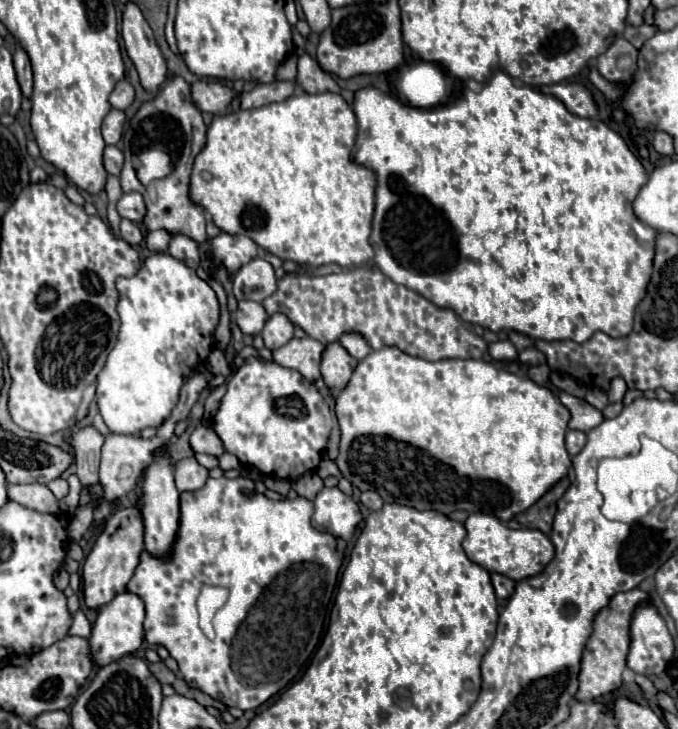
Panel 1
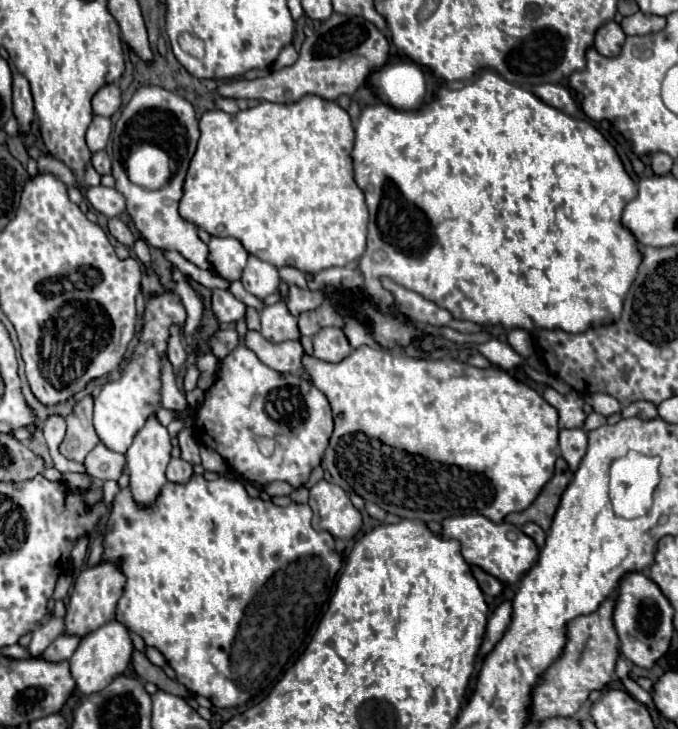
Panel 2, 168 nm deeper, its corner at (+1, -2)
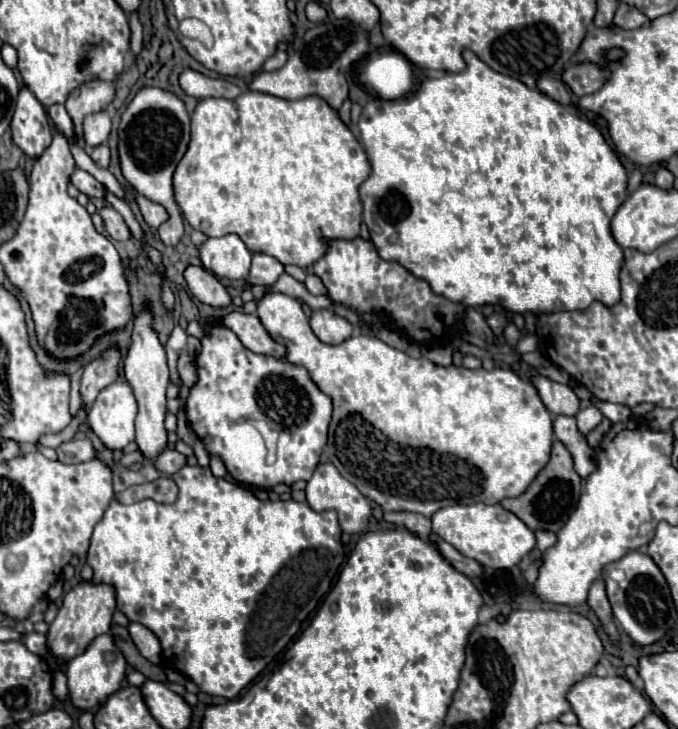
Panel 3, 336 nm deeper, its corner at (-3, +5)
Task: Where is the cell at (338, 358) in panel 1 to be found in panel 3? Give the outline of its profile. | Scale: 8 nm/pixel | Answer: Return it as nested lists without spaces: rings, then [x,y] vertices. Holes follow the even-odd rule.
[[[316,310],[316,312],[312,312],[310,326],[312,326],[314,334],[324,344],[342,344],[354,332],[352,324],[346,318],[338,316],[334,310]]]

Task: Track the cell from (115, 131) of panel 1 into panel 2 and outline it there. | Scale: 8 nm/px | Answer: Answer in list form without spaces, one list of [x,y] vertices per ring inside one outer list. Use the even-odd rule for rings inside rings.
[[[100,115],[94,117],[94,121],[92,121],[92,125],[88,127],[88,133],[86,133],[90,151],[104,149],[108,145],[110,133],[112,133],[112,121],[110,121],[110,117],[100,117]]]

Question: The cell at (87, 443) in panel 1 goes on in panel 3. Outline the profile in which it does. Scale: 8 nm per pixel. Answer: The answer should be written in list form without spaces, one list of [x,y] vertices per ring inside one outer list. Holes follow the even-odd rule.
[[[110,346],[106,352],[100,354],[100,358],[92,360],[84,368],[82,382],[80,382],[80,394],[84,398],[86,410],[90,410],[92,402],[96,400],[102,388],[118,380],[118,364],[120,364],[120,350],[116,346]]]

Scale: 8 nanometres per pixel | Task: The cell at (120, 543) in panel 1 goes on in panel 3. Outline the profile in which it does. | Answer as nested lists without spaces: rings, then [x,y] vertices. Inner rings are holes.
[[[84,582],[76,588],[72,588],[64,596],[58,614],[46,632],[48,654],[44,658],[50,664],[50,668],[56,670],[60,664],[72,660],[74,656],[80,656],[96,636],[106,634],[110,630],[110,624],[112,624],[114,608],[116,608],[114,588],[108,584],[96,584],[94,586],[90,582]]]

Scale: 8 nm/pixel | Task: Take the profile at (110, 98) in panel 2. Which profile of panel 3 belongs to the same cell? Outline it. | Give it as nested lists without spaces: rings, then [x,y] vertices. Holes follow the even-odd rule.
[[[94,80],[94,82],[78,86],[64,102],[70,118],[74,120],[76,134],[78,134],[78,145],[82,148],[85,147],[83,136],[80,136],[84,116],[104,110],[112,102],[112,98],[114,98],[114,86],[108,82],[102,82],[102,80]]]

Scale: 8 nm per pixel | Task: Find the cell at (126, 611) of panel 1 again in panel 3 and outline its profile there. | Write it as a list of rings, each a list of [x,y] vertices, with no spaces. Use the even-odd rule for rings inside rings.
[[[110,634],[98,636],[84,654],[76,656],[66,666],[68,692],[70,692],[70,700],[72,700],[74,708],[84,712],[84,710],[96,710],[98,706],[102,706],[106,702],[106,698],[120,688],[120,684],[124,680],[124,670],[126,670],[126,660],[124,660],[122,652],[114,646],[112,636]]]

